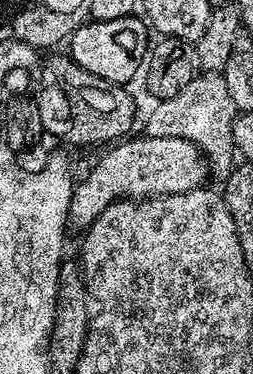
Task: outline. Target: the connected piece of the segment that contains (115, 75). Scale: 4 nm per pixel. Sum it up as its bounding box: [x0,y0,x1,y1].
[70,16,150,86]

